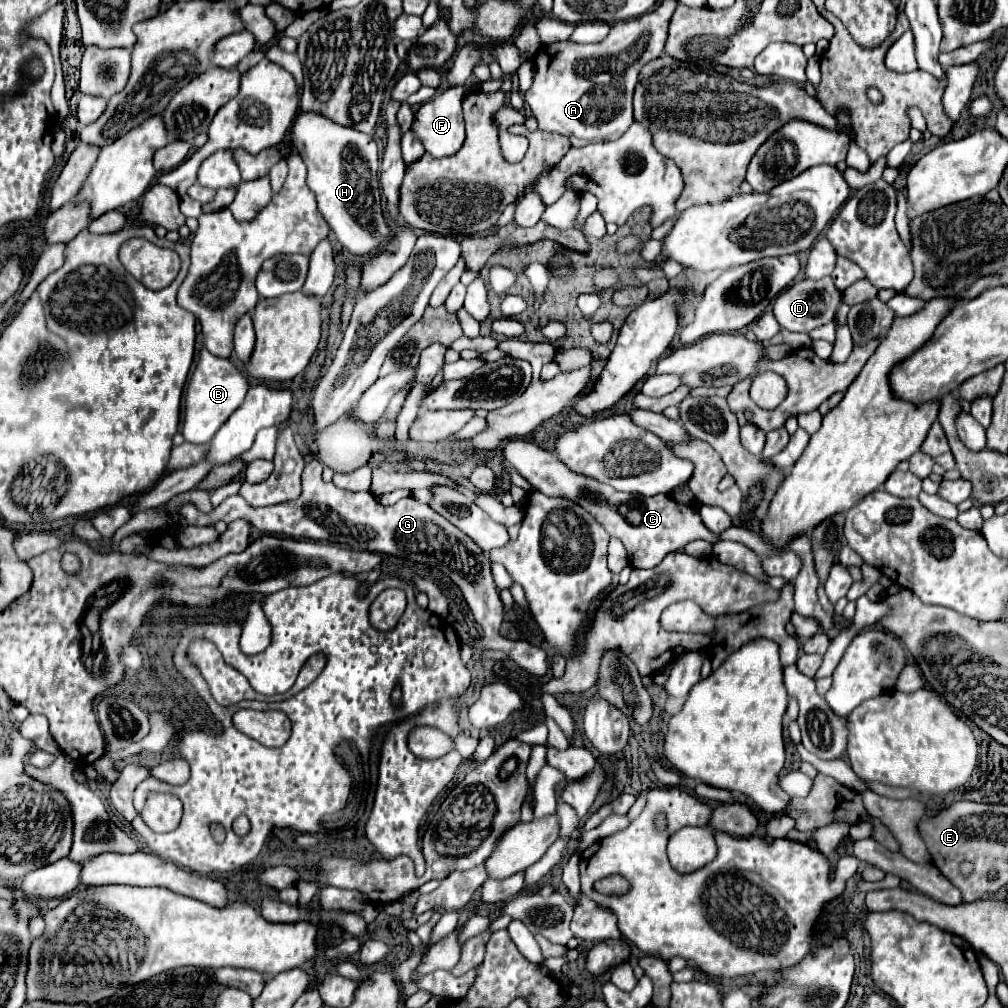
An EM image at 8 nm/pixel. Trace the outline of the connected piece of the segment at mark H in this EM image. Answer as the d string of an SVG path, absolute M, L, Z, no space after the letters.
M299 111L289 129L289 139L307 165L307 185L315 193L317 207L341 245L363 259L377 253L389 241L391 229L381 211L377 177L379 149L373 137L357 129L337 125L319 113Z

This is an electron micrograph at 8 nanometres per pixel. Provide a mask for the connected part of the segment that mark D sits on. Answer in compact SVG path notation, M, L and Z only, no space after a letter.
M825 277L819 281L801 279L801 281L791 283L787 289L783 289L779 293L777 301L773 303L773 313L783 329L797 331L797 333L809 333L809 331L829 323L835 317L839 303L841 303L841 291L833 285L831 277Z

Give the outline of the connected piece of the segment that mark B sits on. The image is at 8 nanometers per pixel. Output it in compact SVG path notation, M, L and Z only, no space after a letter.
M205 347L199 353L199 363L189 379L187 393L185 393L185 419L183 419L183 437L187 443L193 445L205 445L213 439L213 435L219 431L219 427L229 419L229 415L241 407L245 401L249 383L245 375L223 357L215 357Z

